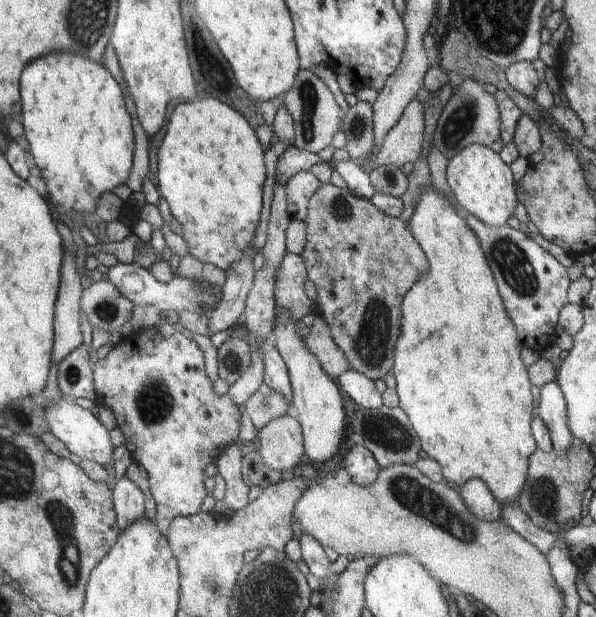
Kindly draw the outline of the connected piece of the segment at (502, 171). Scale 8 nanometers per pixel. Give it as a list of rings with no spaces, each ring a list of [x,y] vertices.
[[[472,144],[459,151],[448,161],[446,179],[456,205],[475,215],[485,225],[508,225],[507,221],[514,216],[517,209],[515,179],[510,167],[490,147]]]

